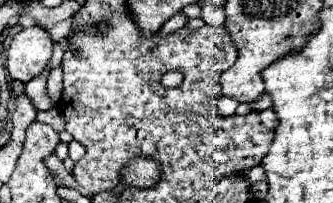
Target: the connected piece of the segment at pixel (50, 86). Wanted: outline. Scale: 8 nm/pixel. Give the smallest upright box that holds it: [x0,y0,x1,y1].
[46,68,62,104]

